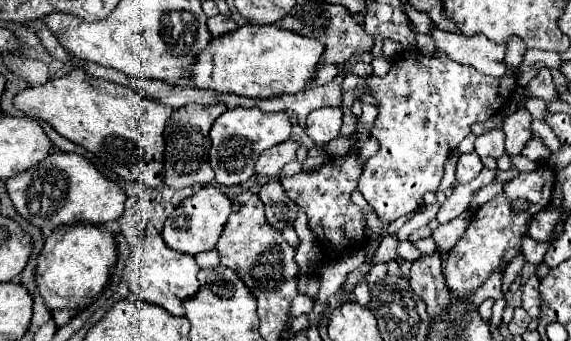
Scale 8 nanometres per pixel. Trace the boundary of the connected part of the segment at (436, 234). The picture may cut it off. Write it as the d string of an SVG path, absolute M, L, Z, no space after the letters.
M462 213L456 219L452 219L450 223L438 225L436 231L432 231L432 237L436 241L436 247L440 247L440 253L448 253L464 235L466 227L470 223L470 213Z

